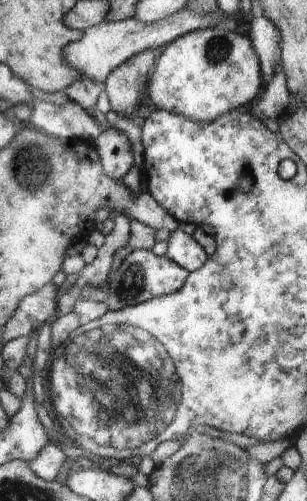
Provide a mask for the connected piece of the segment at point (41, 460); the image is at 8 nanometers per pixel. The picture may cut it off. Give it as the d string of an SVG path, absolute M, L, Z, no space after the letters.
M53 441L48 446L40 450L40 454L28 462L32 472L40 478L48 481L59 480L61 474L70 465L70 460L62 451L57 441Z

